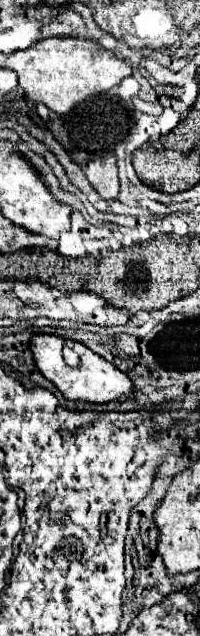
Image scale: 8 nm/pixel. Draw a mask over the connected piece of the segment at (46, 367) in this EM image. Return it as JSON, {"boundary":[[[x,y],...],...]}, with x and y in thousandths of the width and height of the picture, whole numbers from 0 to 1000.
{"boundary":[[[170,527],[150,536],[170,568],[200,586],[260,599],[290,615],[350,631],[430,634],[550,634],[550,631],[650,631],[670,627],[670,602],[560,571],[450,552],[430,542],[310,533],[280,527]]]}

